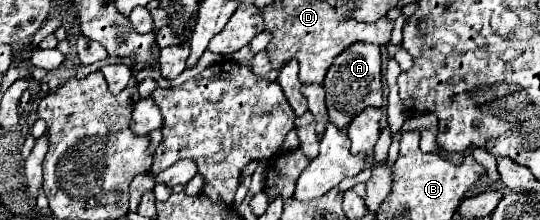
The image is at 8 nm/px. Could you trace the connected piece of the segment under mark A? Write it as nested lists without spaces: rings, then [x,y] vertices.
[[[354,42],[338,54],[334,64],[328,68],[324,78],[326,88],[326,108],[330,122],[338,128],[348,128],[350,122],[370,104],[382,104],[382,82],[380,82],[380,48],[366,42]]]

